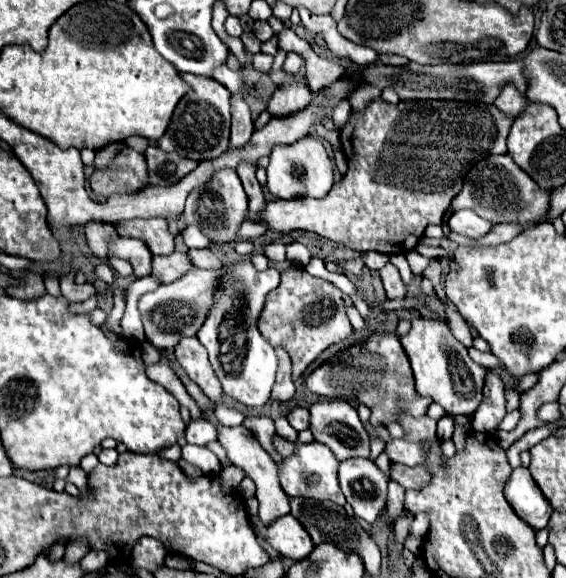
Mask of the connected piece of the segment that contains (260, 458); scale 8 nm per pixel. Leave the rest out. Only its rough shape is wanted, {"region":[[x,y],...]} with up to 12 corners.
{"region":[[217,426],[217,440],[233,466],[257,486],[263,524],[289,514],[269,452],[243,426]]}

